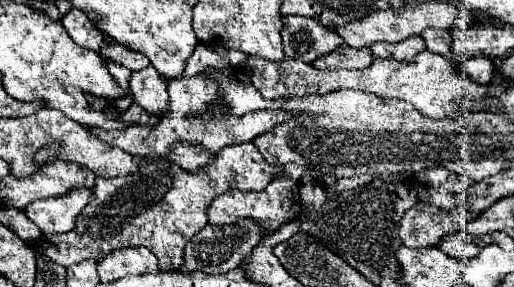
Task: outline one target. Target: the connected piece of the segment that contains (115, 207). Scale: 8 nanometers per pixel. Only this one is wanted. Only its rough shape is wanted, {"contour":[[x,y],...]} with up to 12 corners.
{"contour":[[252,143],[196,173],[160,161],[96,177],[70,233],[38,241],[62,267],[146,247],[162,271],[230,189],[280,167]]}

